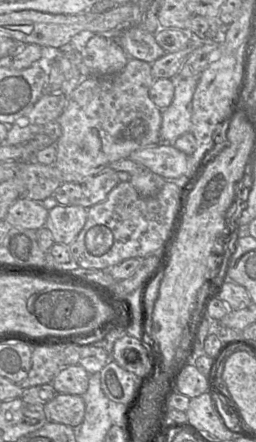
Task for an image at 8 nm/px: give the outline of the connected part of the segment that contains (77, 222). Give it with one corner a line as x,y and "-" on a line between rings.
57,205
48,211
45,227
50,230
55,243
69,246
84,227
87,220
87,209
82,206

